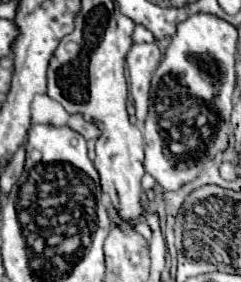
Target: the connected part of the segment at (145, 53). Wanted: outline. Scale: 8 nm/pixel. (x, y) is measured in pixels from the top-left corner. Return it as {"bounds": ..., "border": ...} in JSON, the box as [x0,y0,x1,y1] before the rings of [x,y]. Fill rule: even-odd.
{"bounds":[126,44,160,124],"border":[[[134,44],[126,56],[130,72],[130,92],[134,96],[138,124],[144,122],[150,98],[150,80],[160,62],[160,50],[156,44]]]}

